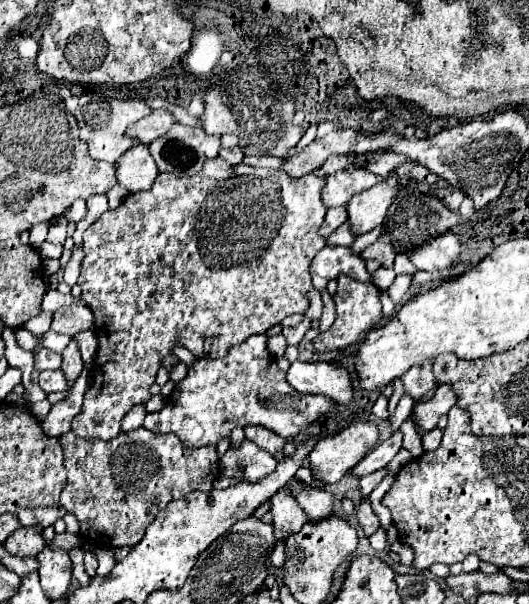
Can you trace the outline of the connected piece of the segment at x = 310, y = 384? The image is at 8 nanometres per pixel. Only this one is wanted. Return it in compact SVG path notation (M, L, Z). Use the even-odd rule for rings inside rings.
M294 362L286 372L288 384L302 394L330 396L338 404L348 404L352 398L352 384L344 368L328 362Z

